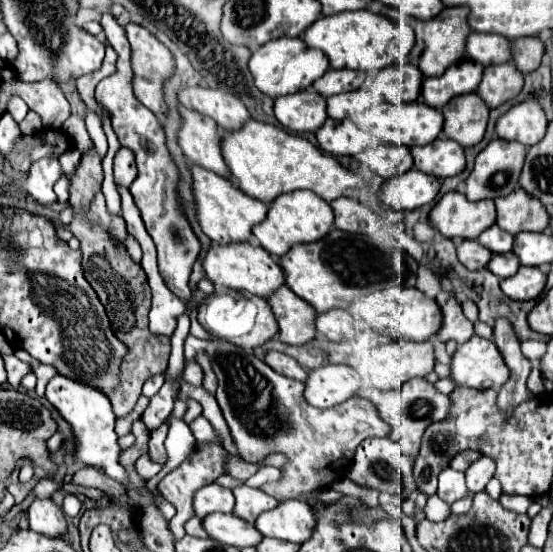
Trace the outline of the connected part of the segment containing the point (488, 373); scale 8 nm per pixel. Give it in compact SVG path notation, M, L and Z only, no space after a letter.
M477 335L457 347L451 367L451 377L455 383L459 387L473 389L499 389L511 375L495 343Z

